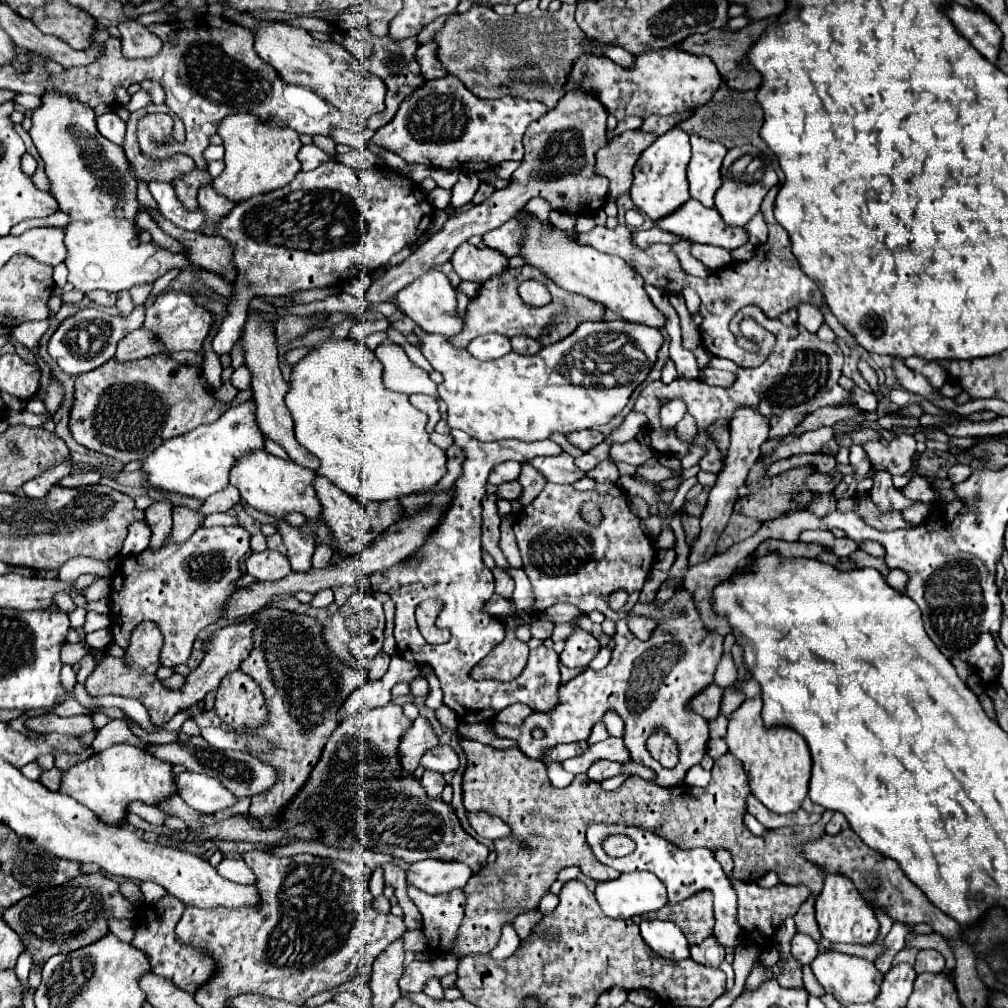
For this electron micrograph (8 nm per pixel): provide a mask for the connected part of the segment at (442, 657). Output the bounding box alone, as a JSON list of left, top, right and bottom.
[371,431,561,725]

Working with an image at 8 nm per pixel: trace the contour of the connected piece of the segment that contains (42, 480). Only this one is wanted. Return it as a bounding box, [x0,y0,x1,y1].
[23,461,71,499]

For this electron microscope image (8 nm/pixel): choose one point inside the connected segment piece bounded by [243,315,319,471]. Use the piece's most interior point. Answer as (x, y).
(269, 390)

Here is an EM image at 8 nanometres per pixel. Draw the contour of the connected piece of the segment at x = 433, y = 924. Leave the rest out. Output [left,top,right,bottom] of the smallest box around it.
[407,885,465,953]

